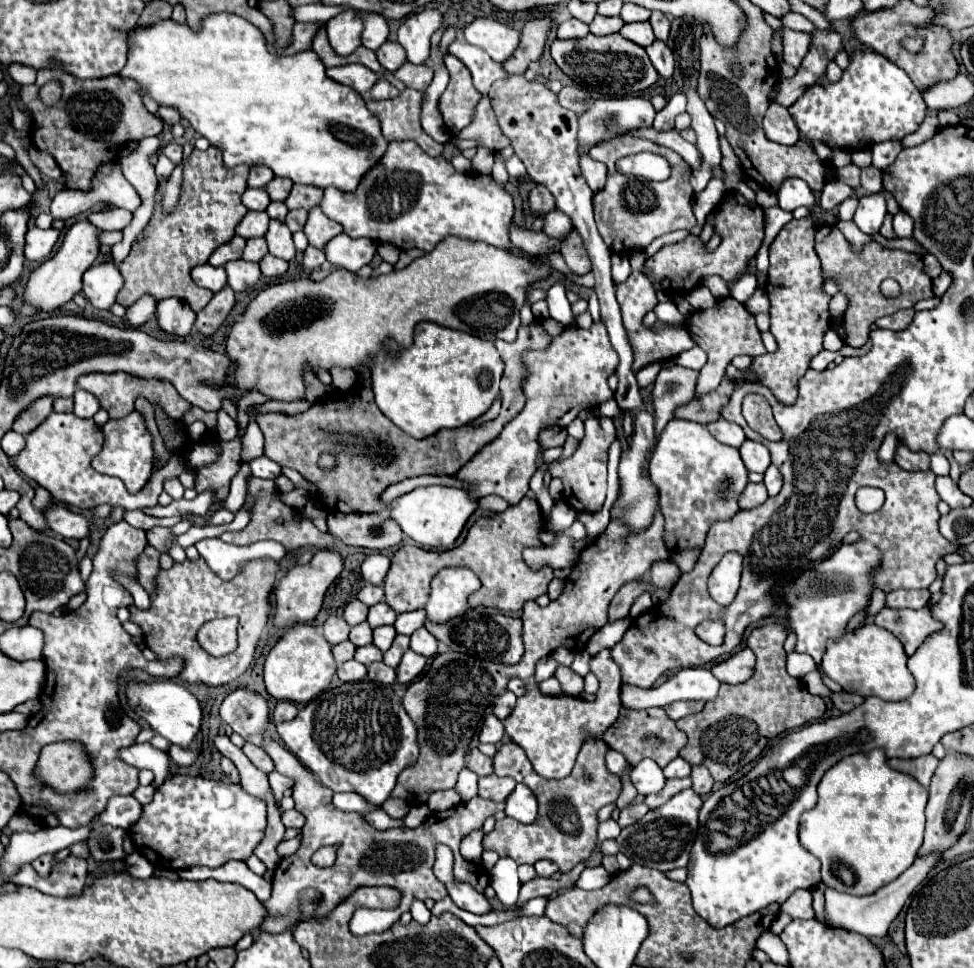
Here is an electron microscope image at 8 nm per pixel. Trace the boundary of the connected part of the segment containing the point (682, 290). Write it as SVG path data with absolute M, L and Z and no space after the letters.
M726 192L722 202L708 214L706 220L714 226L714 234L722 238L716 250L706 250L706 244L700 240L700 236L690 236L684 242L660 248L646 260L650 278L658 282L668 296L686 296L712 274L722 276L726 282L738 280L746 272L748 262L756 256L756 250L764 240L764 210L758 204L748 202L738 192Z

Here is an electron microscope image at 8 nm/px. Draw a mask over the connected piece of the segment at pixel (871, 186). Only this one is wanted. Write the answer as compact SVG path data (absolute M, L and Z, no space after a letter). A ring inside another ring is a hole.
M874 166L864 168L860 178L862 178L862 188L854 192L856 196L866 196L866 194L880 192L880 188L882 188L882 172L878 168L874 168Z

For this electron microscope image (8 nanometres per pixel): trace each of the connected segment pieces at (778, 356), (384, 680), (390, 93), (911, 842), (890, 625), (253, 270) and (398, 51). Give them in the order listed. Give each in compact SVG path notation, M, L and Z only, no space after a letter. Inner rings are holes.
M810 218L802 220L790 220L774 238L770 244L770 272L768 272L768 284L766 292L770 298L770 332L776 338L778 350L772 354L764 354L760 358L754 358L750 368L744 372L750 372L756 376L760 384L770 388L770 392L776 396L776 400L782 400L782 404L794 404L798 396L798 380L804 376L804 372L810 366L810 360L822 350L822 334L826 326L830 324L828 314L828 296L822 292L822 274L820 274L820 260L814 252L814 234L816 224Z
M374 662L368 666L368 678L380 684L392 684L396 680L396 672L388 668L384 662Z
M380 76L376 86L370 90L370 98L372 100L390 100L390 98L396 98L398 94L400 94L400 90L394 88L384 76Z
M872 750L872 752L868 752L868 754L848 756L848 758L840 760L838 764L834 764L834 766L824 774L824 778L820 780L816 806L800 816L800 842L822 862L822 882L824 882L828 888L834 888L834 890L846 892L846 894L854 894L854 896L872 894L872 892L876 892L878 888L882 888L882 886L890 884L892 880L896 880L906 868L912 866L912 862L914 862L914 858L916 858L916 854L918 854L918 850L920 850L920 846L922 846L922 840L924 840L924 824L926 824L926 814L924 814L924 810L926 810L926 802L928 802L928 790L926 790L924 786L920 786L918 780L912 780L912 776L892 770L892 768L886 764L886 756L884 756L882 750ZM840 866L846 866L846 868L854 874L854 884L852 884L852 886L846 886L846 884L840 880L840 876L838 876L838 868L840 868Z
M882 608L874 616L874 624L892 632L898 636L904 644L904 650L908 656L916 652L916 648L924 642L924 638L936 630L940 630L940 622L936 622L930 616L928 608L920 610L894 610L894 608Z
M234 260L234 262L228 262L224 268L228 274L228 286L234 288L234 292L242 292L242 290L254 286L262 276L260 266L256 262Z
M384 42L378 50L376 50L378 62L382 64L382 68L396 72L404 62L406 62L406 52L398 42Z

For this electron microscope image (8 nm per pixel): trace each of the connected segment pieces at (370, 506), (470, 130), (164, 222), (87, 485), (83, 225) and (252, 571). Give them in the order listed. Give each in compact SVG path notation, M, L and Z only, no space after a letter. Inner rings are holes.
M534 318L530 324L522 324L516 342L508 344L504 340L496 340L496 350L506 364L500 382L502 410L496 420L490 420L480 428L464 426L456 430L440 430L436 436L416 440L404 434L376 408L372 390L356 384L358 388L352 392L352 404L350 398L336 392L336 396L330 394L314 408L296 416L286 416L282 412L258 416L258 426L264 432L264 454L276 464L298 470L306 480L314 482L320 490L318 502L322 502L324 510L344 514L380 512L384 506L378 502L378 496L386 486L422 474L456 474L482 446L496 438L502 428L524 408L526 402L522 392L522 380L526 376L522 354L528 350L544 350L550 342L552 336L544 330L540 318ZM322 452L330 452L338 458L336 470L324 472L318 468L316 462Z
M488 96L480 98L480 102L476 104L472 122L458 134L458 138L476 140L478 146L490 148L492 152L500 152L506 146L510 146L510 140L502 134L498 122L496 122L496 116L492 112Z
M210 146L206 152L192 150L188 162L184 162L184 182L182 196L178 208L164 216L160 214L160 196L156 194L156 210L142 232L142 236L134 242L128 258L120 264L120 272L124 276L124 288L118 292L118 300L122 306L132 306L140 296L152 294L156 300L164 300L170 296L182 298L192 306L194 312L200 312L210 300L212 292L196 286L190 280L190 270L198 264L208 262L210 254L232 240L234 228L244 218L248 208L242 204L242 194L248 188L248 172L246 164L236 168L224 168L220 162L222 152Z
M52 412L48 420L44 420L34 432L26 436L24 450L14 458L16 468L36 480L42 488L46 488L54 498L64 500L68 506L74 508L94 508L98 504L110 504L110 506L124 506L126 510L144 510L154 508L158 504L158 496L162 492L162 484L166 478L176 478L180 472L186 470L182 454L172 454L168 464L164 464L162 470L158 470L150 482L138 492L130 494L126 486L118 478L104 476L92 468L92 458L100 454L104 446L104 436L100 426L88 418L78 418L76 414L58 414Z
M88 220L72 224L64 236L60 250L30 274L30 280L24 290L24 300L44 312L52 312L72 300L78 292L82 292L82 276L100 254L100 234L102 230Z
M198 558L196 562L186 560L184 564L174 564L170 570L158 574L158 592L152 594L150 610L138 610L130 606L132 622L142 626L146 646L158 656L158 660L170 660L174 656L184 660L184 670L178 676L186 684L220 686L242 676L254 662L256 644L268 622L268 594L276 584L278 562L256 560L246 564L234 580L218 578L208 564ZM214 618L238 618L238 648L226 656L210 656L200 648L196 632L202 624Z

